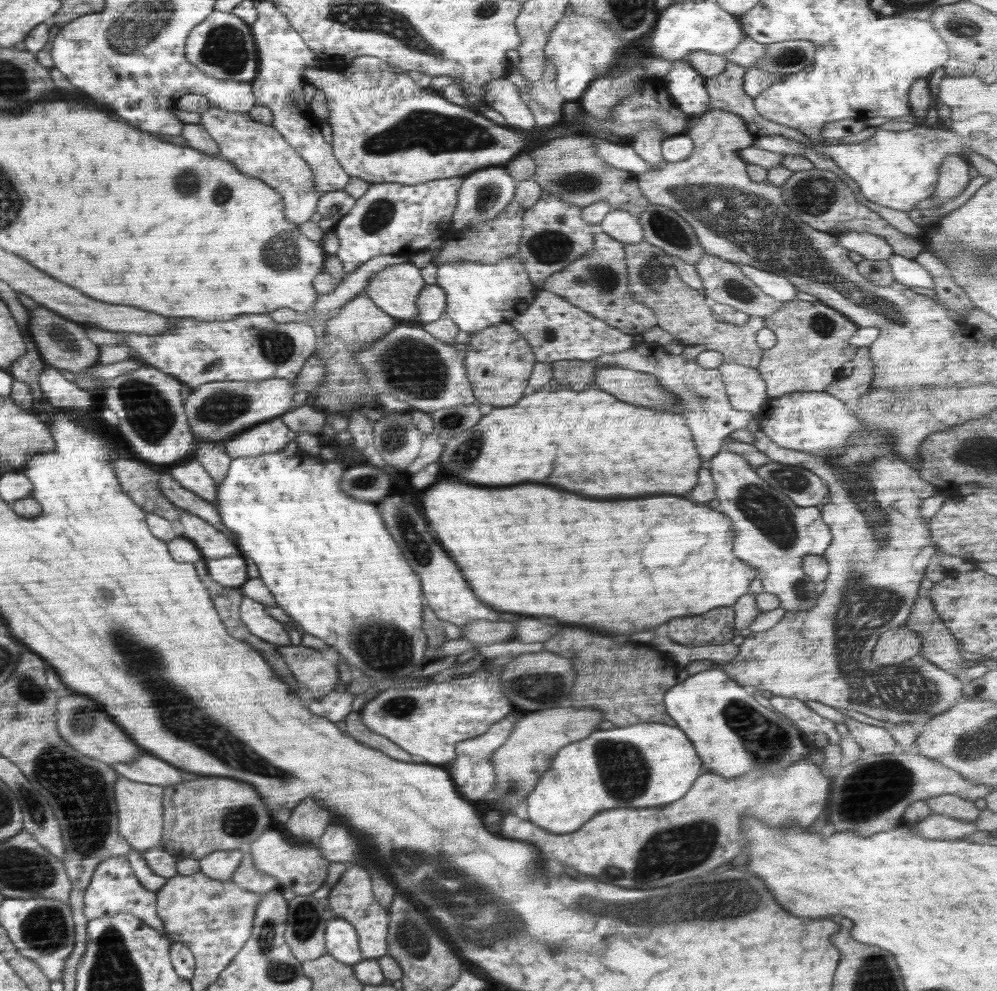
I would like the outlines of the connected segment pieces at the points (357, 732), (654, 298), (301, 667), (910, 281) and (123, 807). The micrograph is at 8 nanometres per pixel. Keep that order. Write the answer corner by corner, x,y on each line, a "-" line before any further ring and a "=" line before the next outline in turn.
350,712
344,718
346,723
345,733
348,733
356,741
382,751
386,756
400,760
402,762
412,762
412,754
406,752
402,747
394,744
388,738
381,736
381,734
372,732
362,720
359,712
=
646,240
637,243
625,243
625,264
627,266
629,292
635,301
644,303
657,318
657,326
685,345
702,344
705,350
717,350
722,353
726,363
738,363
756,368
763,353
756,342
756,334
766,326
766,319
751,316
743,326
721,320
713,312
711,303
703,293
688,286
672,266
670,256
659,246
=
303,645
278,647
297,683
306,684
315,701
320,701
336,688
339,670
320,651
=
892,253
887,262
896,281
906,286
918,286
918,288
930,288
934,290
934,278
932,274
916,262
914,259
904,258
=
119,775
116,781
115,798
118,804
119,834
127,838
131,848
144,852
158,846
163,831
163,792
164,787
134,782

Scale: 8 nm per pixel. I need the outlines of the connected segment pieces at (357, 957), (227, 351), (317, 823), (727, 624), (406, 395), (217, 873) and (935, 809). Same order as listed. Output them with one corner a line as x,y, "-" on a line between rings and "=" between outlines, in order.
330,918
325,930
325,949
336,961
355,965
363,960
356,929
343,918
=
241,314
235,316
234,318
226,319
224,321
212,322
201,321
195,318
174,319
176,319
176,328
172,328
172,330
166,330
164,334
154,334
154,336
146,334
140,335
134,333
124,334
124,341
122,341
122,345
124,345
124,342
126,342
126,345
136,350
134,351
134,356
130,359
136,359
139,361
141,360
141,362
148,366
156,367
157,369
160,369
166,374
170,374
174,377
177,377
177,379
182,384
189,385
191,389
197,388
198,386
206,384
207,382
214,381
263,381
271,378
285,378
295,384
296,375
300,372
304,361
306,360
306,358
308,358
315,352
315,349
318,346
319,334
316,334
315,331
312,330
310,326
308,326
308,324
304,324
301,322
279,323
278,321
275,321
269,314
=
314,798
300,801
292,810
292,816
286,822
286,830
291,838
300,842
312,843
330,825
330,812
326,808
316,806
=
733,605
712,608
698,616
672,618
666,622
666,636
686,646
726,644
737,635
=
399,323
392,332
353,354
369,377
375,392
390,394
410,408
430,412
439,408
475,404
472,385
467,377
464,348
428,334
421,324
=
241,850
211,852
199,860
199,871
214,880
230,881
243,855
244,852
=
943,794
926,799
933,814
948,816
962,822
973,822
978,819
980,810
974,801
966,800
957,794

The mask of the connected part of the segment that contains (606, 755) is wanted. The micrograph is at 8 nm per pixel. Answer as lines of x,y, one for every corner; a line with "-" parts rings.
636,724
626,728
612,728
592,732
584,740
561,748
553,758
549,769
540,777
540,782
527,796
526,818
534,824
556,832
576,832
594,814
610,808
650,808
668,805
682,798
696,778
702,773
703,762
685,732
667,724

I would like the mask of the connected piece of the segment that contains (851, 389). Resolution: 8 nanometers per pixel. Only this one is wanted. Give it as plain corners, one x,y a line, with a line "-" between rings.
858,347
855,357
844,364
841,375
824,391
844,402
858,398
870,389
874,369
874,363
869,355
869,347

